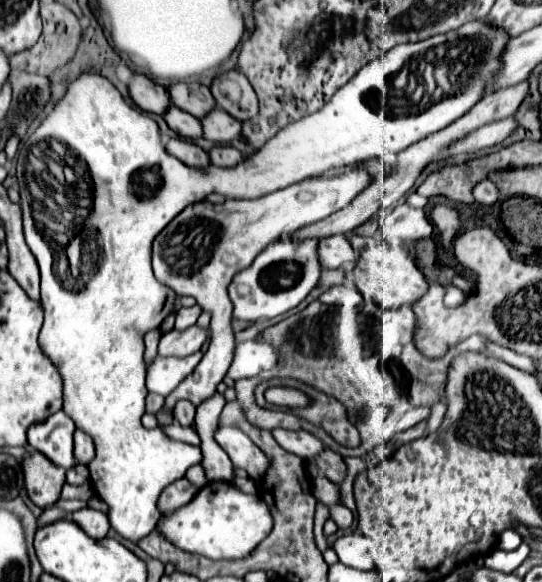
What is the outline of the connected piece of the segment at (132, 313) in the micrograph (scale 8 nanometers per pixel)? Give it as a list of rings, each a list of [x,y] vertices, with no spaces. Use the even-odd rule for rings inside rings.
[[[471,22],[471,24],[465,24],[463,28],[455,30],[455,32],[449,32],[445,36],[435,36],[435,38],[429,38],[429,50],[435,52],[439,46],[443,46],[445,42],[463,42],[463,40],[471,40],[471,42],[479,42],[477,44],[477,56],[479,60],[473,69],[478,69],[474,73],[471,79],[471,66],[469,66],[469,60],[463,58],[463,74],[467,74],[467,78],[463,76],[451,76],[449,80],[449,88],[447,90],[441,90],[439,88],[439,96],[429,96],[427,94],[427,88],[425,88],[425,80],[423,80],[423,72],[421,76],[415,76],[415,72],[411,74],[407,68],[413,66],[413,44],[415,43],[404,43],[401,46],[395,46],[393,50],[385,52],[381,58],[373,60],[371,64],[367,64],[365,68],[359,70],[359,74],[349,80],[343,88],[339,88],[335,92],[335,96],[317,112],[293,122],[293,124],[287,124],[283,130],[279,130],[271,140],[267,140],[267,144],[263,148],[259,148],[255,154],[251,154],[249,158],[241,160],[237,166],[231,166],[231,168],[219,168],[219,166],[213,166],[209,164],[207,168],[195,168],[191,170],[187,164],[183,164],[181,160],[177,160],[175,156],[169,156],[165,152],[165,146],[159,138],[159,128],[157,128],[157,122],[129,106],[121,94],[117,92],[117,88],[103,76],[99,74],[79,74],[75,80],[69,82],[67,86],[67,92],[63,94],[63,98],[55,104],[55,108],[45,116],[45,120],[39,124],[39,128],[23,142],[19,154],[17,154],[17,180],[19,180],[19,188],[21,188],[21,212],[23,212],[23,234],[25,234],[25,240],[27,240],[27,246],[31,248],[37,264],[39,264],[39,270],[41,270],[41,304],[43,304],[43,310],[45,310],[45,320],[43,320],[43,326],[39,330],[39,346],[43,350],[43,354],[57,366],[61,378],[63,378],[63,412],[75,422],[77,428],[81,428],[85,434],[91,436],[93,444],[95,444],[95,458],[87,464],[89,472],[91,472],[91,484],[93,484],[93,490],[95,494],[109,506],[109,524],[111,528],[121,534],[123,538],[131,540],[131,542],[139,542],[141,538],[145,538],[157,524],[157,520],[161,518],[161,512],[159,508],[155,508],[155,500],[159,498],[159,490],[165,488],[167,484],[179,480],[185,476],[187,468],[191,468],[193,464],[199,464],[201,462],[201,450],[199,446],[193,446],[193,444],[185,444],[185,442],[175,442],[171,438],[167,438],[163,432],[159,430],[147,430],[143,428],[141,424],[141,416],[145,412],[145,396],[147,396],[147,388],[145,388],[145,362],[143,362],[143,336],[153,330],[153,328],[159,328],[161,322],[165,320],[165,316],[169,316],[173,312],[173,304],[175,304],[175,298],[177,294],[159,284],[153,276],[153,270],[151,270],[151,242],[155,240],[155,236],[181,212],[185,210],[189,204],[195,204],[195,202],[201,202],[205,200],[209,194],[217,192],[217,194],[223,194],[227,198],[259,198],[263,194],[269,194],[269,192],[275,192],[275,190],[281,190],[281,188],[287,188],[295,182],[301,182],[309,176],[315,176],[327,168],[335,168],[335,166],[347,166],[347,164],[353,164],[353,162],[363,162],[363,160],[369,160],[369,158],[393,158],[397,152],[405,150],[407,146],[415,144],[417,140],[449,126],[451,122],[455,122],[457,118],[461,118],[481,96],[483,96],[483,88],[487,86],[487,82],[491,80],[493,76],[493,70],[499,68],[499,56],[503,52],[503,44],[507,44],[507,34],[505,32],[499,32],[497,28],[489,28],[487,22]],[[55,166],[59,166],[59,174],[53,170]],[[45,172],[49,172],[51,180],[45,176]],[[79,206],[83,208],[89,208],[89,214],[85,216],[75,216],[75,210],[81,210]],[[57,252],[63,252],[65,258],[67,258],[67,266],[57,266]]]

